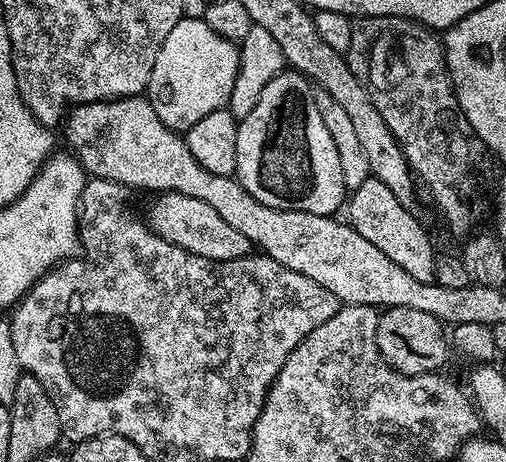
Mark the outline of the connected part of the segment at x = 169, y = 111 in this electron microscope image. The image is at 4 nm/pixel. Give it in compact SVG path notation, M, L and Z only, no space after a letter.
M184 16L169 30L169 38L165 38L157 62L153 62L153 74L149 74L145 95L165 126L186 134L205 114L230 105L233 82L239 71L241 52L236 41L214 32L204 19Z

